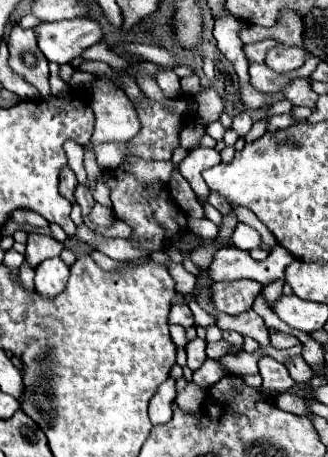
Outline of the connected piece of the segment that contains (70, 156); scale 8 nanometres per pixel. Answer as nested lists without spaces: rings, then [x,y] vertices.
[[[67,140],[64,143],[63,148],[65,149],[65,153],[68,160],[68,166],[71,167],[73,172],[76,175],[78,184],[82,184],[91,191],[94,190],[94,186],[92,186],[88,179],[87,173],[84,168],[84,149],[80,145],[77,145],[74,141]]]

